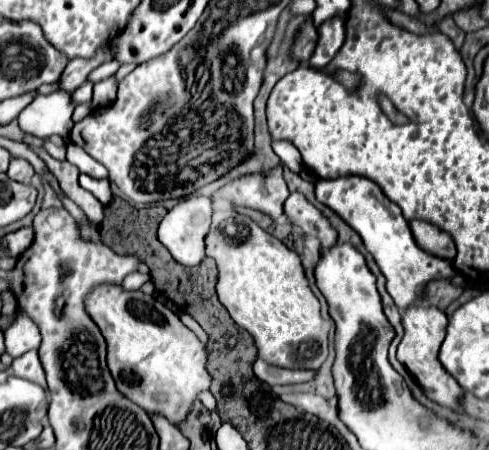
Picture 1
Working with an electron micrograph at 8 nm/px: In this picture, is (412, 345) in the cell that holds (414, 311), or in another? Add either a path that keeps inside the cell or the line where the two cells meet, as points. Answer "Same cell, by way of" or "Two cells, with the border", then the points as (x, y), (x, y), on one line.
Same cell, by way of (409, 324)

